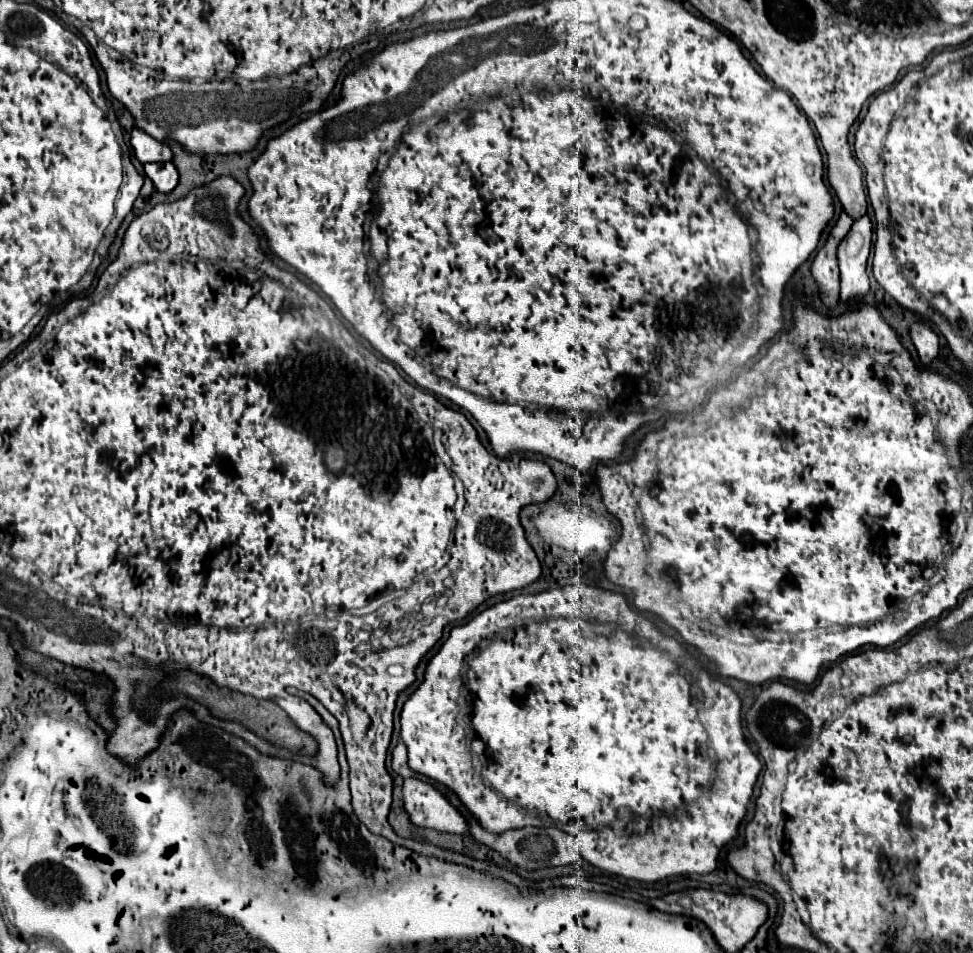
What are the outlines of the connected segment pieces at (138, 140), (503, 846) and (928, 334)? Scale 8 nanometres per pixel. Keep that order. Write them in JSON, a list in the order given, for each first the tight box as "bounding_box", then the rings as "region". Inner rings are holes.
[{"bounding_box":[131,128,171,164],"region":[[[135,128],[131,132],[131,146],[133,146],[133,152],[135,152],[135,158],[141,162],[141,164],[149,164],[149,162],[157,162],[157,164],[163,164],[163,162],[169,162],[171,160],[171,148],[163,142],[157,142],[153,140],[151,136],[147,136],[145,132],[141,132],[139,128]]]},{"bounding_box":[465,816,579,870],"region":[[[465,816],[465,818],[469,824],[469,832],[475,840],[491,846],[495,852],[499,852],[505,860],[509,860],[511,864],[515,864],[521,870],[541,870],[541,868],[549,868],[549,866],[565,866],[565,864],[573,864],[579,858],[575,838],[569,834],[563,834],[555,826],[549,826],[549,828],[531,826],[531,828],[509,830],[503,834],[489,834],[483,828],[479,828],[479,824],[475,820],[469,820],[469,816]],[[539,834],[541,834],[541,846],[539,846]]]},{"bounding_box":[911,322,939,366],"region":[[[917,322],[917,324],[911,326],[911,338],[913,338],[913,344],[917,348],[921,364],[925,364],[925,366],[931,364],[933,358],[937,356],[937,352],[939,352],[939,338],[937,338],[937,334],[929,326]]]}]

